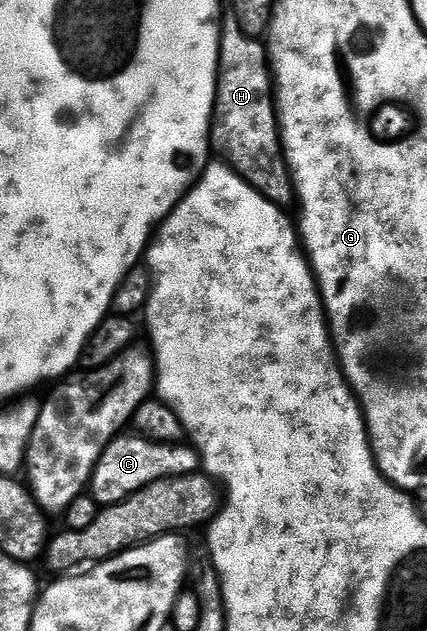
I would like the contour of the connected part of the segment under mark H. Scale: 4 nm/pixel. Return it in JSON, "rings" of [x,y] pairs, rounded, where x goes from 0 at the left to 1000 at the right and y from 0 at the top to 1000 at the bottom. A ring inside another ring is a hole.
{"rings":[[[548,27],[522,32],[515,52],[515,111],[506,122],[506,165],[496,174],[492,233],[499,241],[515,239],[513,250],[557,273],[597,303],[614,306],[614,312],[630,315],[642,326],[658,331],[674,331],[681,322],[686,326],[689,292],[656,225],[656,198],[646,181],[628,78],[609,62],[588,62],[583,55],[567,52]]]}

